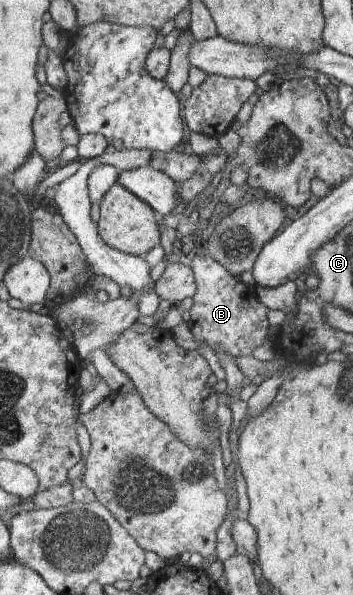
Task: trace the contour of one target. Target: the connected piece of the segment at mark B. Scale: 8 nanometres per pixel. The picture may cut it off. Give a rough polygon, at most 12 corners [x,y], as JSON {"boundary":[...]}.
{"boundary":[[190,254],[191,333],[252,355],[270,308],[209,255]]}

